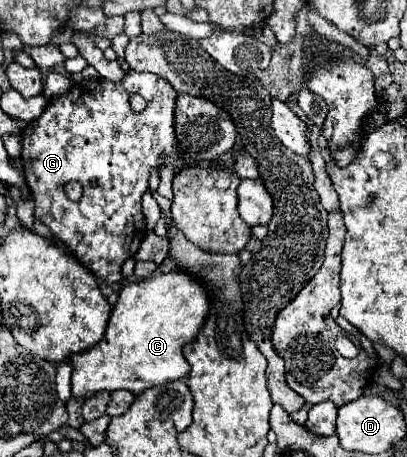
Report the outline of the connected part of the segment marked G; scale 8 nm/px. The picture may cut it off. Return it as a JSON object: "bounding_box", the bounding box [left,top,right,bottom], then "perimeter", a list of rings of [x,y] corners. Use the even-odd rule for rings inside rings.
{"bounding_box":[22,71,192,283],"perimeter":[[[128,71],[122,81],[112,83],[102,77],[84,79],[74,83],[72,89],[56,99],[50,99],[40,119],[30,121],[22,131],[22,171],[30,193],[34,197],[34,215],[54,231],[58,239],[62,239],[68,249],[86,265],[98,279],[106,283],[122,281],[122,263],[136,255],[144,235],[146,221],[142,215],[140,197],[148,191],[148,173],[152,169],[160,169],[162,165],[170,165],[174,175],[186,167],[192,167],[182,155],[178,155],[178,141],[174,131],[174,107],[178,93],[172,85],[154,73]],[[142,95],[146,99],[146,109],[134,113],[130,109],[130,97]],[[76,179],[82,187],[82,199],[70,201],[64,193],[64,185]]]}

